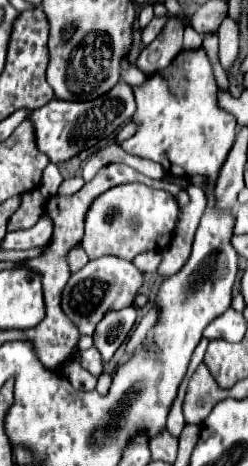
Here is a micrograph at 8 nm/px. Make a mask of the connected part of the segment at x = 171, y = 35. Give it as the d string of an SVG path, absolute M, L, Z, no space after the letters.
M169 17L159 37L141 51L137 67L143 73L163 71L179 55L179 51L183 51L183 27L175 17Z

